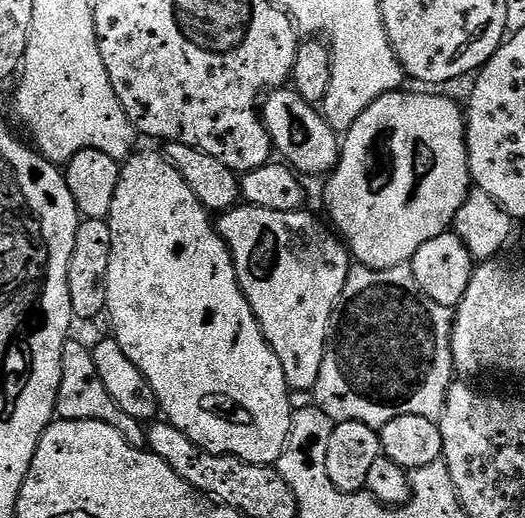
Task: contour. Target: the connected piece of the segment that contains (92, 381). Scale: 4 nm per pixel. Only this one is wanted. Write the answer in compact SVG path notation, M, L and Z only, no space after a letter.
M76 338L68 339L62 350L62 382L58 386L56 416L62 420L106 422L106 426L114 426L114 430L118 430L118 434L122 434L122 438L126 438L130 446L144 448L146 444L145 425L139 420L130 418L130 414L126 414L126 410L122 410L122 406L118 406L114 398L110 398L102 378L98 378L91 347Z

